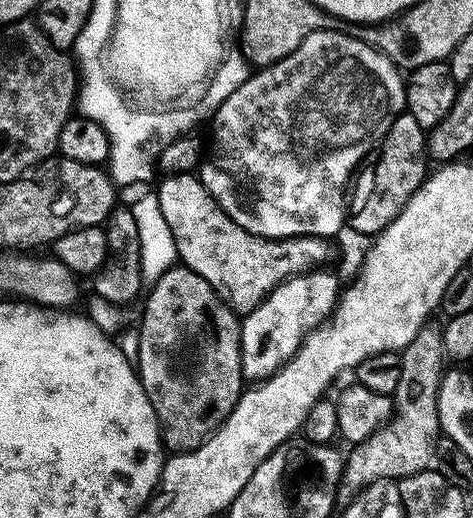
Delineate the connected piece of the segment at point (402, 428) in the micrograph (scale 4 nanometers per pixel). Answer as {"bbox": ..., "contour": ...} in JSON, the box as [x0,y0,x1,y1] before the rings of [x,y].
{"bbox":[342,325,446,496],"contour":[[[428,325],[423,327],[400,353],[400,357],[400,385],[396,385],[392,396],[395,408],[392,422],[357,444],[351,450],[354,451],[351,455],[345,456],[342,487],[345,494],[347,491],[347,496],[357,495],[365,487],[381,479],[397,481],[412,473],[425,471],[433,460],[434,444],[440,431],[438,391],[444,374],[442,359],[445,360],[446,357],[441,332]]]}

